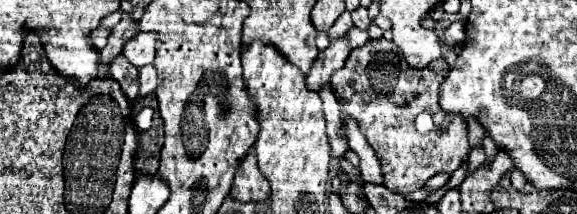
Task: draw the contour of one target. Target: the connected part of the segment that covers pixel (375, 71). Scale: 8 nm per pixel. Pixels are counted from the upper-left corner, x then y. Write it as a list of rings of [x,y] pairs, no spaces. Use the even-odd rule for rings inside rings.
[[[355,48],[345,66],[331,76],[331,88],[339,100],[341,116],[357,120],[369,146],[377,152],[385,186],[393,192],[419,190],[431,176],[439,172],[455,172],[463,158],[469,154],[467,124],[459,114],[441,112],[439,88],[449,74],[449,64],[439,60],[437,80],[411,80],[411,76],[399,76],[397,64],[361,64],[361,48]]]

